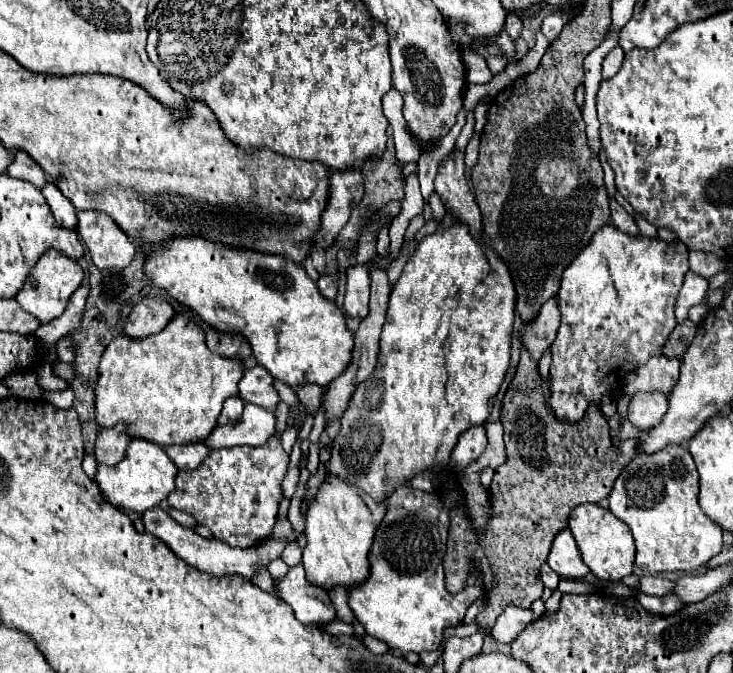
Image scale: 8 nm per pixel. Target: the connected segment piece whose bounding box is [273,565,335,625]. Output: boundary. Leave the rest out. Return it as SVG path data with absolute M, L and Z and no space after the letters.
M303 565L289 569L289 573L273 585L273 593L295 611L295 617L301 623L317 625L321 621L329 623L335 619L335 609L329 595L307 583Z

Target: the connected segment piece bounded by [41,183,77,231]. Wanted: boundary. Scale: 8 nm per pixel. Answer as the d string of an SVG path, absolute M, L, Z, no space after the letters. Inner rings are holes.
M53 183L45 185L41 193L43 193L43 197L47 199L47 203L53 211L53 215L57 219L57 225L63 227L63 229L75 231L77 229L77 211L75 211L73 203L67 197L63 197L63 193Z

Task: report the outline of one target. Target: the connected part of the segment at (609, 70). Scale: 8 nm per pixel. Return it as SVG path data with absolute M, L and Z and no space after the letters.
M615 47L605 59L603 59L603 79L609 79L609 77L613 77L619 69L621 69L621 65L623 65L623 49L621 47Z

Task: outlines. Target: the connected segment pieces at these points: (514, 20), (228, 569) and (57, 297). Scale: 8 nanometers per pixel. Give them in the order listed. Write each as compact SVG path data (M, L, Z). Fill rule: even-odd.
M509 13L509 15L507 15L507 23L505 23L505 31L509 33L509 37L511 37L511 39L517 39L519 33L521 33L521 29L523 29L523 21L519 19L519 15Z
M155 507L151 511L145 511L143 513L143 523L145 523L145 529L155 535L157 539L161 539L163 543L169 545L169 549L181 557L183 561L187 561L189 565L193 567L199 567L201 571L207 571L211 575L243 575L245 579L251 579L251 575L255 573L255 569L259 565L269 565L269 561L281 557L283 549L285 549L285 541L263 541L255 547L249 547L249 549L235 549L219 539L203 539L201 535L197 535L195 531L187 529L187 527L181 527L167 511L163 511L161 507Z
M49 249L29 271L23 287L19 289L19 295L15 295L15 301L21 305L23 311L31 313L33 317L39 319L41 325L45 325L63 315L67 299L81 285L81 279L83 279L83 269L77 261L67 259L67 255L61 255L57 249Z

